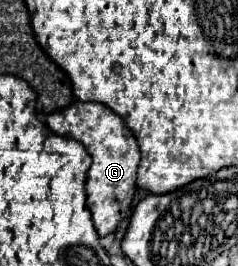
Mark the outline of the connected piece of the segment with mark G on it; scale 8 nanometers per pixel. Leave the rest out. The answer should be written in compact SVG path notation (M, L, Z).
M72 102L70 106L48 114L46 126L58 136L74 138L86 146L88 154L92 156L92 166L86 174L88 208L92 212L96 232L100 236L112 234L120 220L124 220L132 212L130 204L136 192L136 168L140 162L140 150L134 134L126 128L118 114L94 102Z

